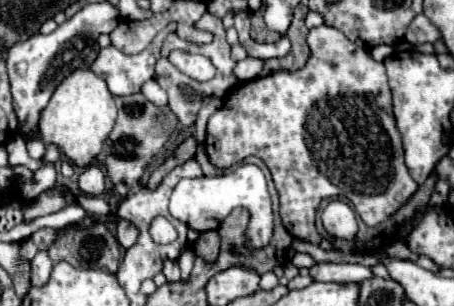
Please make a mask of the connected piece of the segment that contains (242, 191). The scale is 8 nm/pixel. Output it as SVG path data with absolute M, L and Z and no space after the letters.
M239 164L233 170L223 172L221 176L201 176L193 180L181 180L169 202L169 212L185 222L189 228L197 232L217 230L221 218L229 214L233 208L245 206L251 212L251 234L255 234L255 248L263 248L269 244L271 230L273 230L273 216L271 216L271 200L267 194L267 184L263 172L255 164Z

